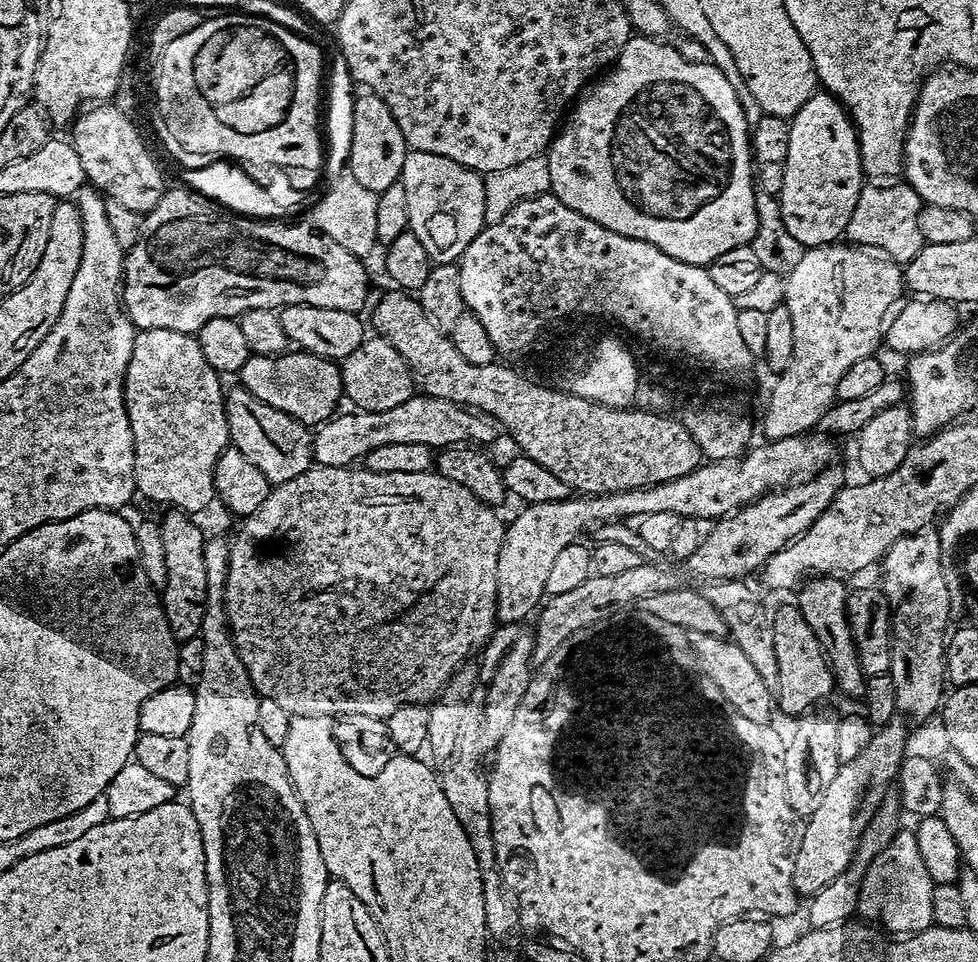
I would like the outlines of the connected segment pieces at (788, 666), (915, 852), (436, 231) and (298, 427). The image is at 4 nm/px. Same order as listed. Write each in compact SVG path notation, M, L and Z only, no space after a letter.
M795 603L780 608L772 616L774 630L774 654L778 658L778 678L774 685L774 700L783 715L797 716L815 709L819 700L834 692L834 677L828 666L828 657L816 635L810 630L806 618Z
M899 829L882 851L874 857L860 884L857 913L866 918L879 916L889 933L912 935L930 928L933 923L933 890L935 884L923 865L915 833Z
M409 151L399 183L406 190L408 231L418 238L433 265L451 264L482 231L484 219L484 182L481 173L446 158L442 154Z
M240 384L225 391L224 413L231 447L238 449L273 484L281 484L305 472L313 463L310 432L290 415L256 399Z

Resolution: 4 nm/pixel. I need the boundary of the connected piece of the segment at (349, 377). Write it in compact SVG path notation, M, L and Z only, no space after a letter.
M379 334L365 338L352 353L342 360L340 369L343 395L352 399L357 409L365 412L385 412L406 402L414 392L414 376L407 362L394 350L390 341Z

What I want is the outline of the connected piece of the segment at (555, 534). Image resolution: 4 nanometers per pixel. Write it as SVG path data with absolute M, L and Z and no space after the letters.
M812 432L809 434L786 437L758 444L749 457L735 466L723 466L701 463L689 475L671 480L670 482L652 484L648 488L635 488L630 491L610 492L607 494L588 494L583 498L569 498L558 502L545 504L529 504L521 507L521 512L509 523L504 530L504 540L498 550L496 566L496 595L494 597L494 616L500 624L515 624L522 622L526 616L533 615L539 609L545 595L544 586L550 572L550 564L567 544L573 543L580 530L587 524L595 525L597 522L620 522L644 516L647 513L659 511L672 512L680 517L692 516L696 519L717 520L722 516L731 515L740 507L752 503L758 497L769 491L787 487L790 484L800 483L801 480L813 479L819 475L834 456L833 439L827 435Z

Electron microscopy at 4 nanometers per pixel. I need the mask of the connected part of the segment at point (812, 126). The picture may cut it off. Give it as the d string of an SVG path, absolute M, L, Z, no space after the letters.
M821 79L811 84L811 91L787 122L786 158L775 199L790 234L812 246L851 225L854 202L866 175L860 164L859 130L850 105Z

